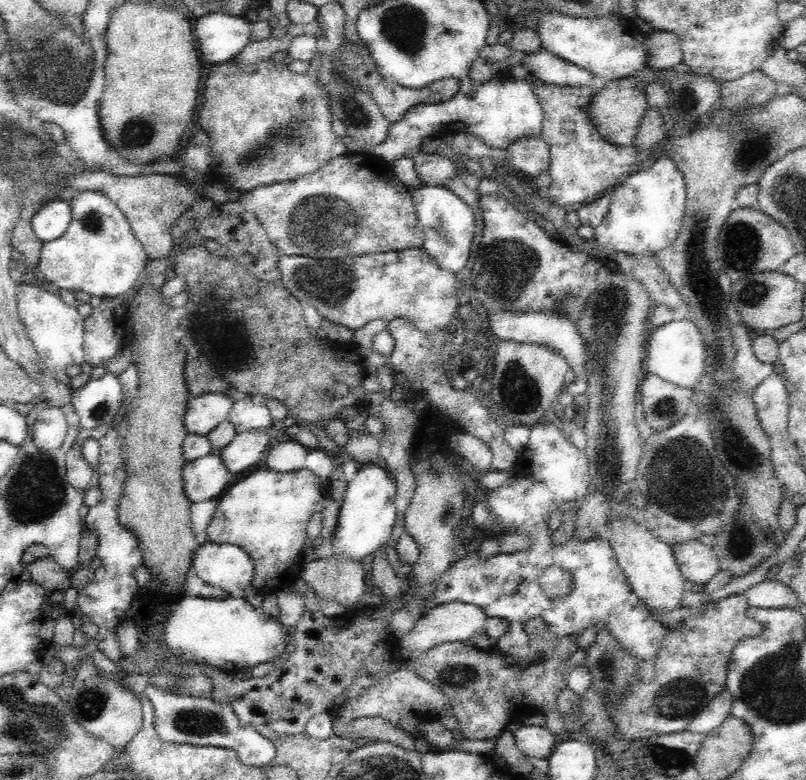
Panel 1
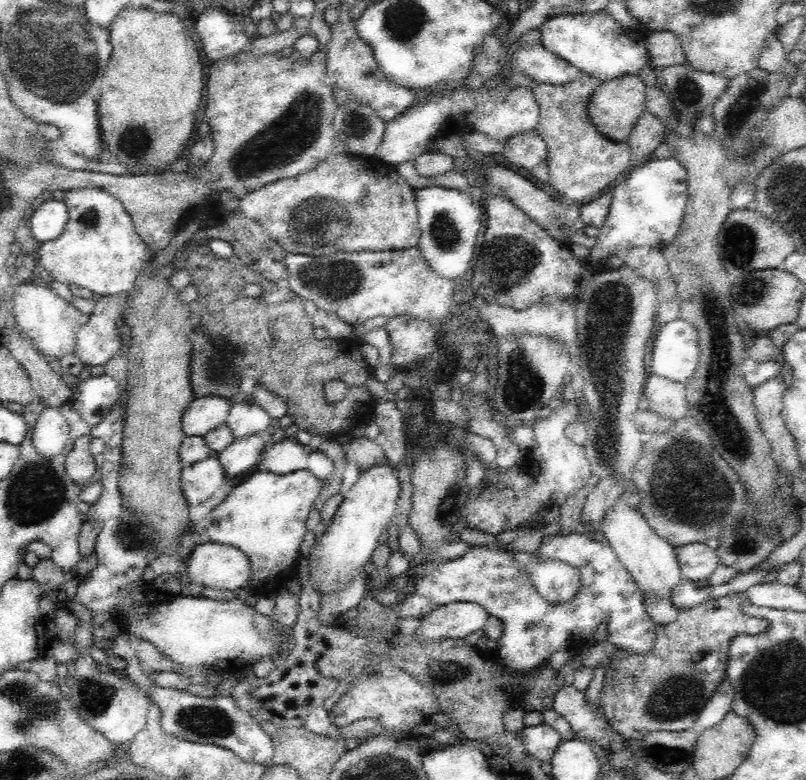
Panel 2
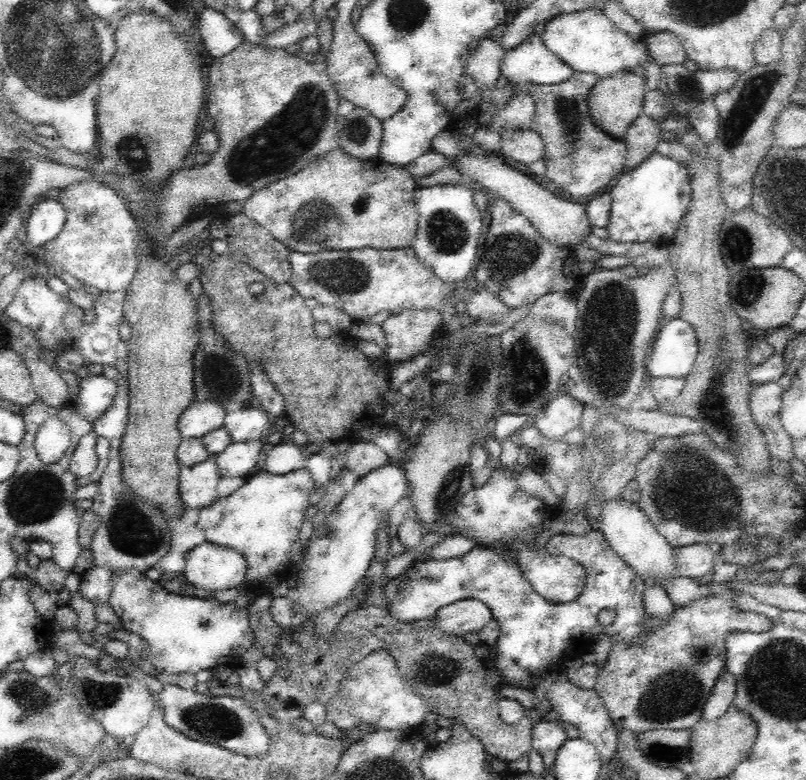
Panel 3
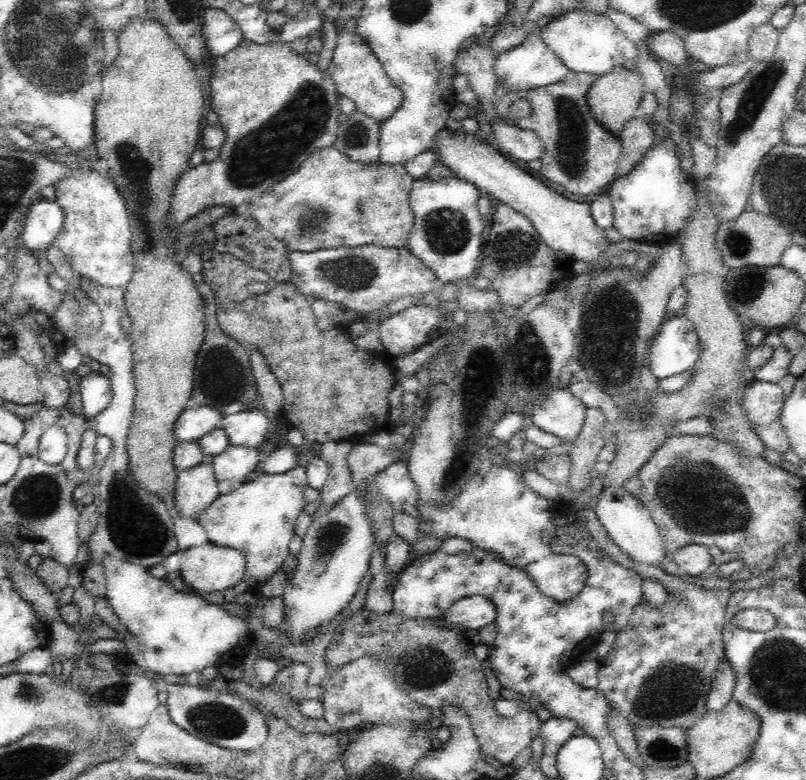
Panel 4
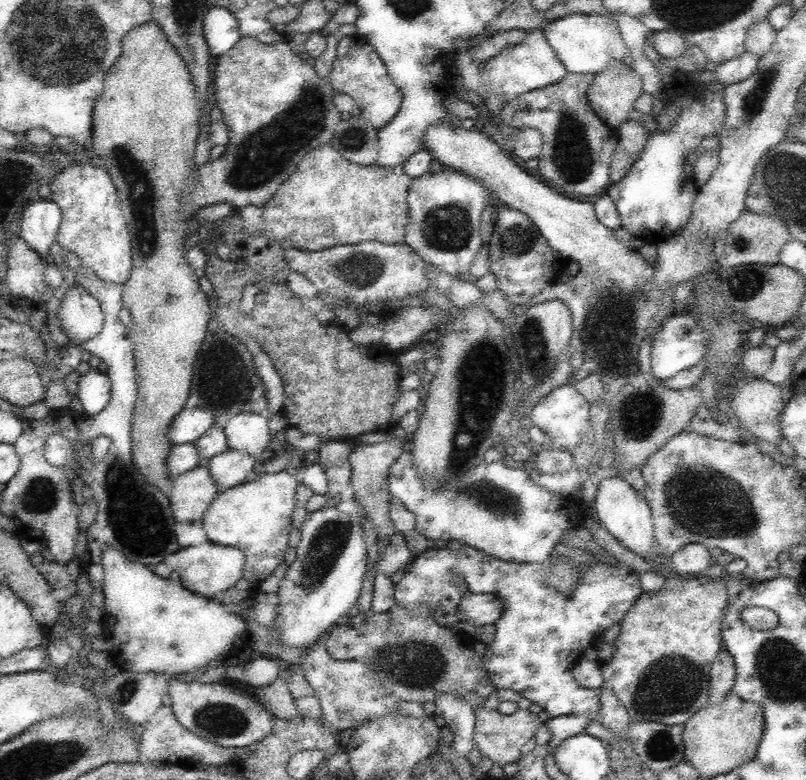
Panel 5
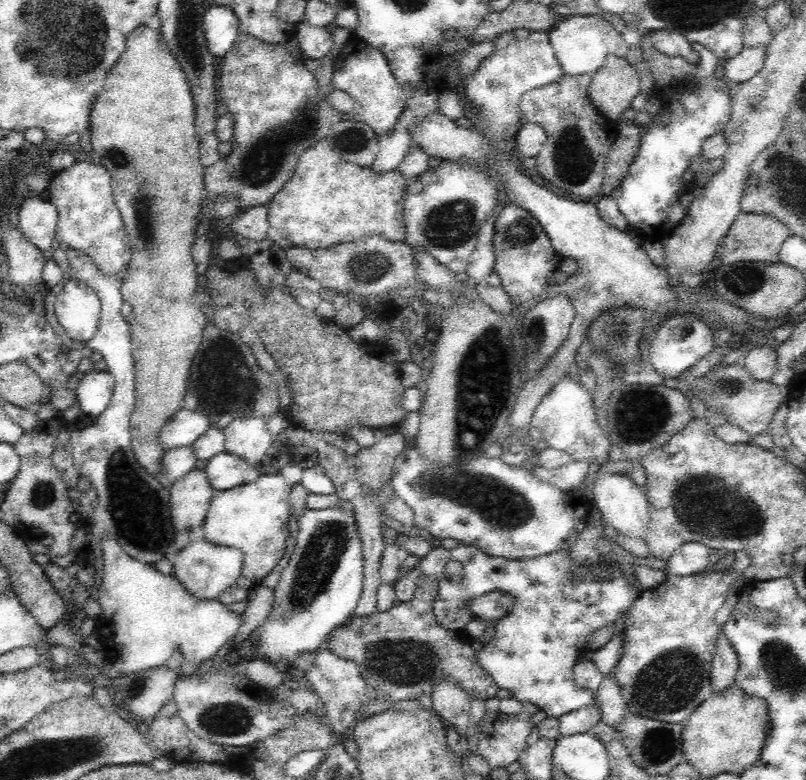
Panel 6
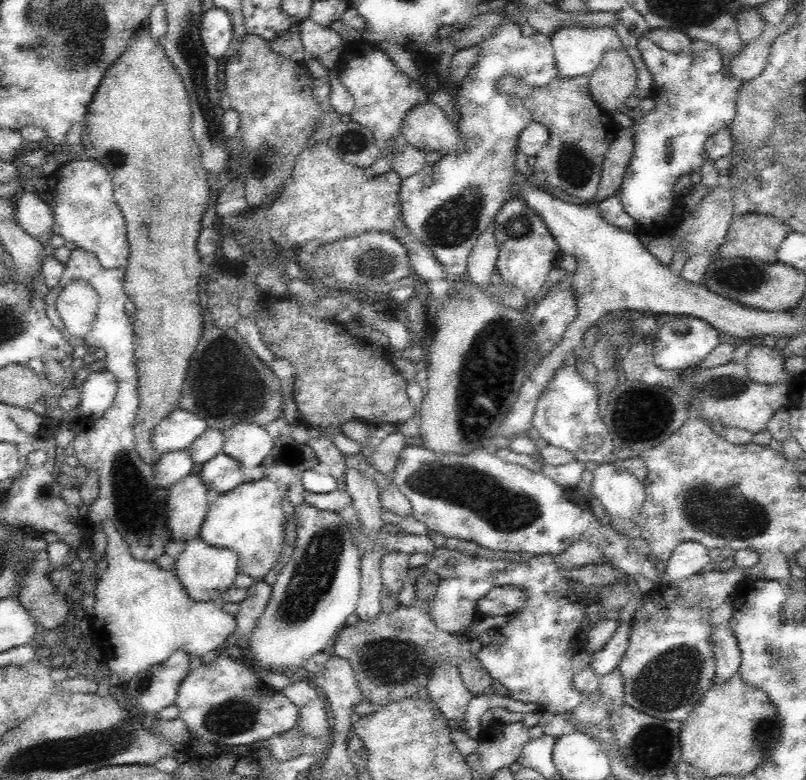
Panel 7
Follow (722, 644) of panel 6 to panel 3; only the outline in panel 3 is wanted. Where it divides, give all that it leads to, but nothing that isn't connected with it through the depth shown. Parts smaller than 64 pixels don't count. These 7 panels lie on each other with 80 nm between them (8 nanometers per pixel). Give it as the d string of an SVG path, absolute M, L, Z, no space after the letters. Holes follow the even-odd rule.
M727 668L722 670L714 685L711 689L711 696L702 709L701 715L703 721L720 718L735 698L737 680Z

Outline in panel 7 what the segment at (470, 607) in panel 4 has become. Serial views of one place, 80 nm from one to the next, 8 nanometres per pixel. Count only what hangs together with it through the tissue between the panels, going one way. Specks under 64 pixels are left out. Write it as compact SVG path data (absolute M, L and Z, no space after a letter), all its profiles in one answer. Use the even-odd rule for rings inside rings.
M511 584L494 586L477 602L476 610L482 615L504 616L522 608L526 599L527 592L523 588Z

